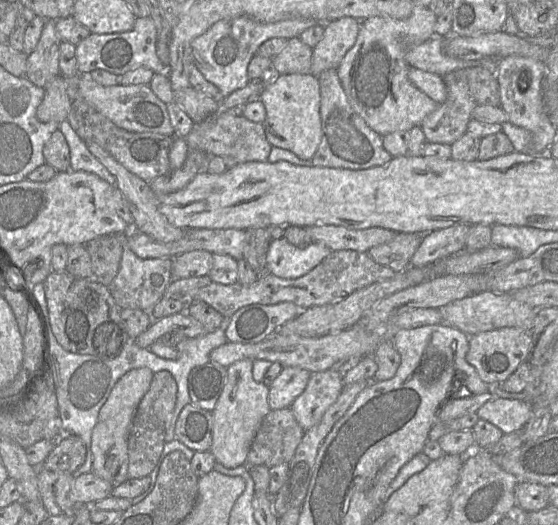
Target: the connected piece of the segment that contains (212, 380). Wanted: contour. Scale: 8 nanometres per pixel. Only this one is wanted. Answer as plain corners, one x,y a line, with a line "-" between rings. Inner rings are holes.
208,362
191,370
188,390
191,404
212,412
223,391
227,368
216,362

